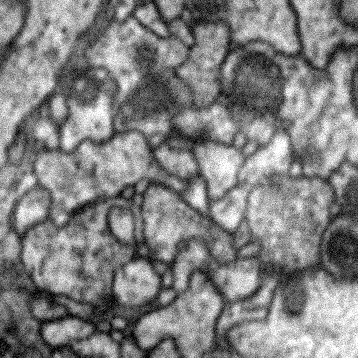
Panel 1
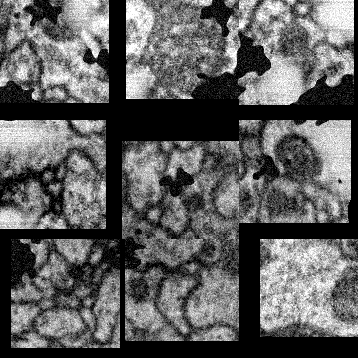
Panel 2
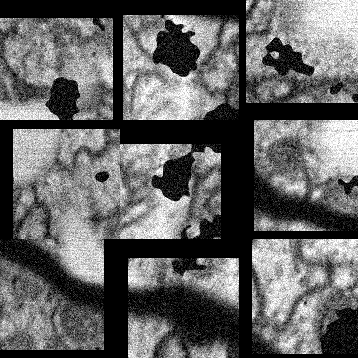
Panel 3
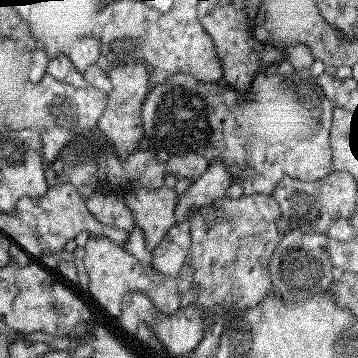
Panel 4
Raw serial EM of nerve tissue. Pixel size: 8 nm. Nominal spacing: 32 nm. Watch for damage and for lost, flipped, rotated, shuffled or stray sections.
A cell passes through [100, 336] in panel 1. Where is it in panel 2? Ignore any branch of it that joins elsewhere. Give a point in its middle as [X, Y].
[55, 323]

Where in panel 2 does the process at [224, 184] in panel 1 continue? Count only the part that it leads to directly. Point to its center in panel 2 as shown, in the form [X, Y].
[143, 165]

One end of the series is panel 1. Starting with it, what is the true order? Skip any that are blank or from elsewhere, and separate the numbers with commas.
1, 4, 3, 2

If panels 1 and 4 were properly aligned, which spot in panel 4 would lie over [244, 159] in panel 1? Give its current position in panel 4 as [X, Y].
[180, 194]

